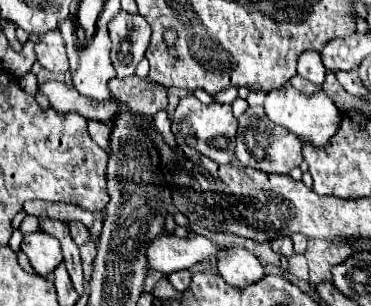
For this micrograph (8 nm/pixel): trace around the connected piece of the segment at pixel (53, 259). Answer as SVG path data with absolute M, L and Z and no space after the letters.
M38 230L24 234L22 252L28 256L30 264L40 276L48 276L62 262L62 250L54 236Z

